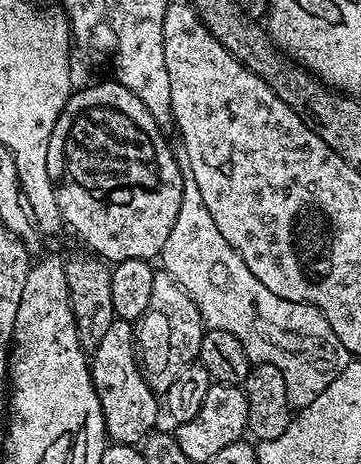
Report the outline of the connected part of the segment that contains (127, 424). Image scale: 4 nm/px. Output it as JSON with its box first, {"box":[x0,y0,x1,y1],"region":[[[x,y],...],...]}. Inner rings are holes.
{"box":[91,318,158,444],"region":[[[116,318],[108,326],[103,341],[91,352],[91,370],[106,436],[113,443],[140,444],[156,428],[153,426],[157,423],[158,396],[141,375],[135,346],[135,327],[130,320]]]}

